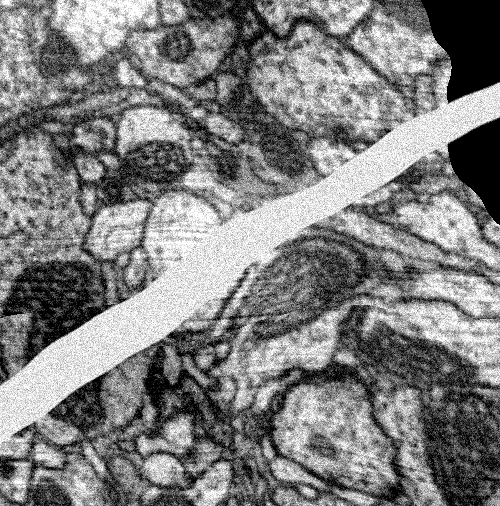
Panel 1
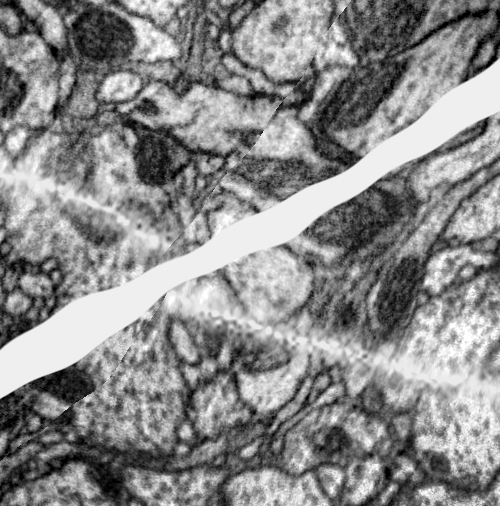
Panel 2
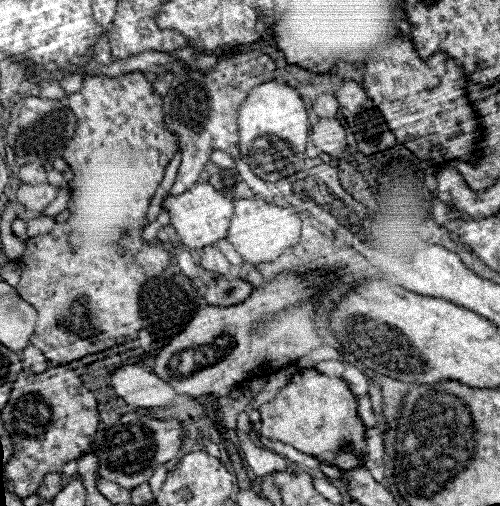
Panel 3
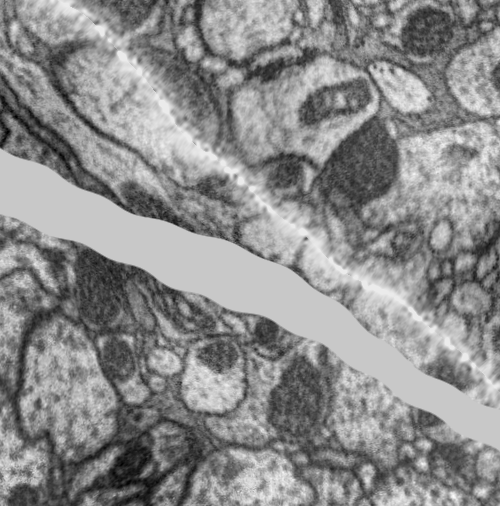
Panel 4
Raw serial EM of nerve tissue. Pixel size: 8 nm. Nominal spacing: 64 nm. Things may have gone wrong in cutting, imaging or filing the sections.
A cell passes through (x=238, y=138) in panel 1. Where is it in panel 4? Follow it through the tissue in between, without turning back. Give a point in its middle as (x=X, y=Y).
(x=162, y=360)

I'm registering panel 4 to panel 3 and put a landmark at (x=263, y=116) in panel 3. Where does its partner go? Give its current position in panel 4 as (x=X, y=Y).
(x=224, y=386)

